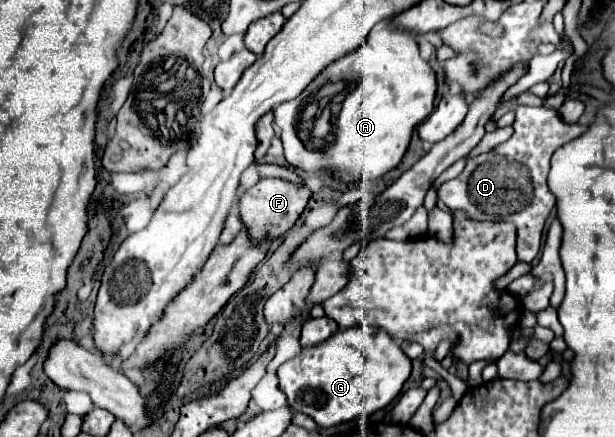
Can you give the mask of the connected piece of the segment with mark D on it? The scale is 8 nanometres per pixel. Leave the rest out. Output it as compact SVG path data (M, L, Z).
M518 105L514 109L514 117L514 135L506 143L496 145L492 151L466 161L464 171L438 189L438 199L444 201L450 211L464 211L474 221L506 219L514 223L518 229L518 261L530 263L540 249L546 217L556 205L556 197L548 187L550 157L558 147L586 133L588 127L582 123L562 121L558 111L550 107Z

